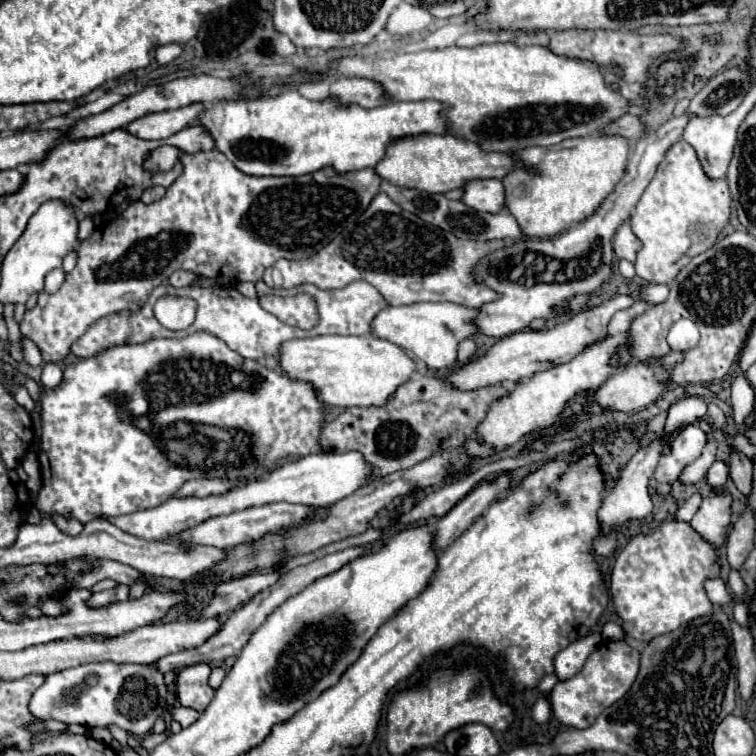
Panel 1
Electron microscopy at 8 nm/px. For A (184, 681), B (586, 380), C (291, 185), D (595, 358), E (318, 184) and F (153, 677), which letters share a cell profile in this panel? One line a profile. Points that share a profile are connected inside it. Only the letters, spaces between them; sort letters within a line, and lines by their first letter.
A
B D
C E
F

